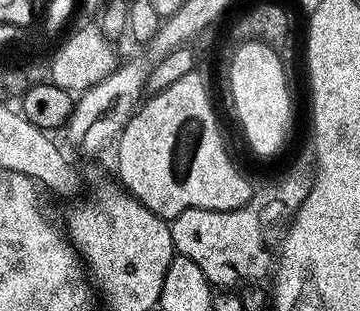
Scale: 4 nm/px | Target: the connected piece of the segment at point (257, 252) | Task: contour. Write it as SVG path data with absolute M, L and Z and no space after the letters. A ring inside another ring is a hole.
M310 165L295 166L291 170L291 174L287 174L284 178L279 178L272 184L268 190L252 193L251 199L241 208L236 210L206 210L205 208L189 208L185 212L181 212L176 218L170 219L171 239L175 245L175 253L183 254L189 260L193 260L193 264L197 264L197 268L201 268L201 272L205 272L207 281L215 288L235 288L244 283L262 283L263 277L268 277L269 271L273 266L273 254L267 251L267 242L263 239L263 209L267 206L267 201L272 198L275 202L280 202L283 206L298 207L304 197L311 190L313 181L313 170Z

